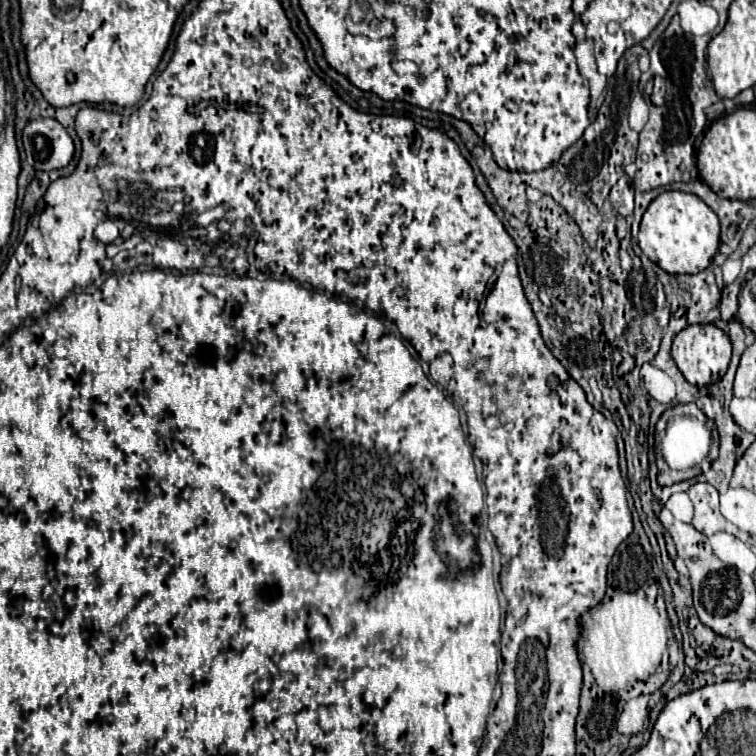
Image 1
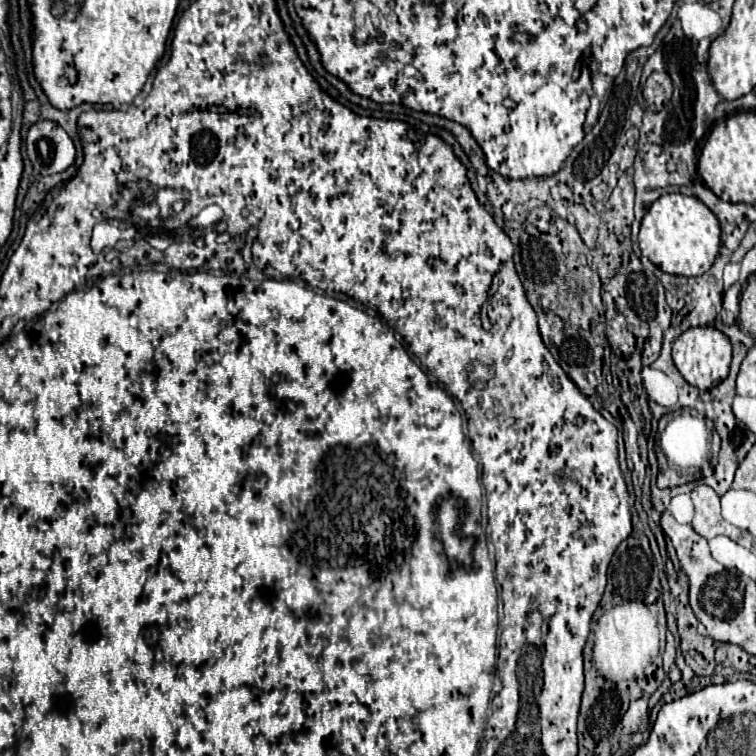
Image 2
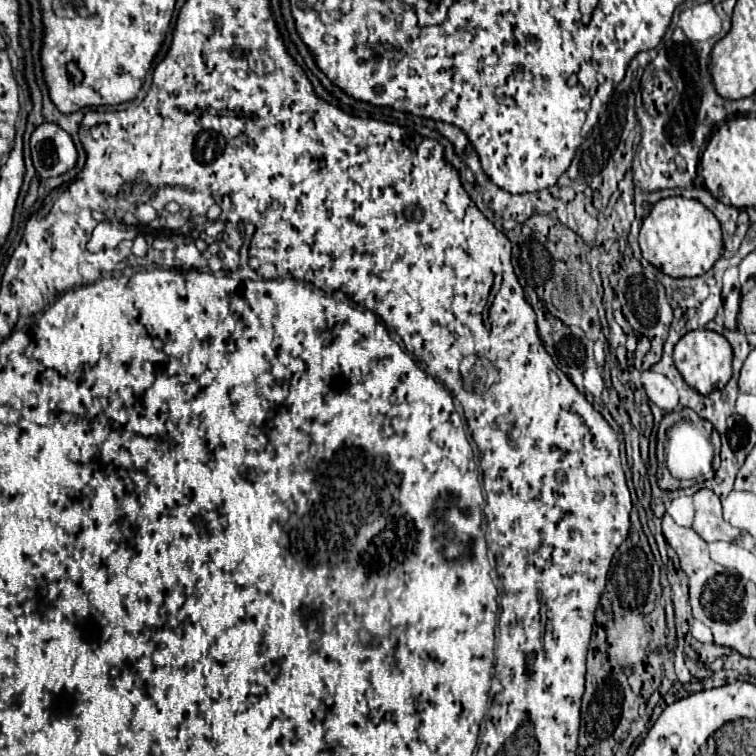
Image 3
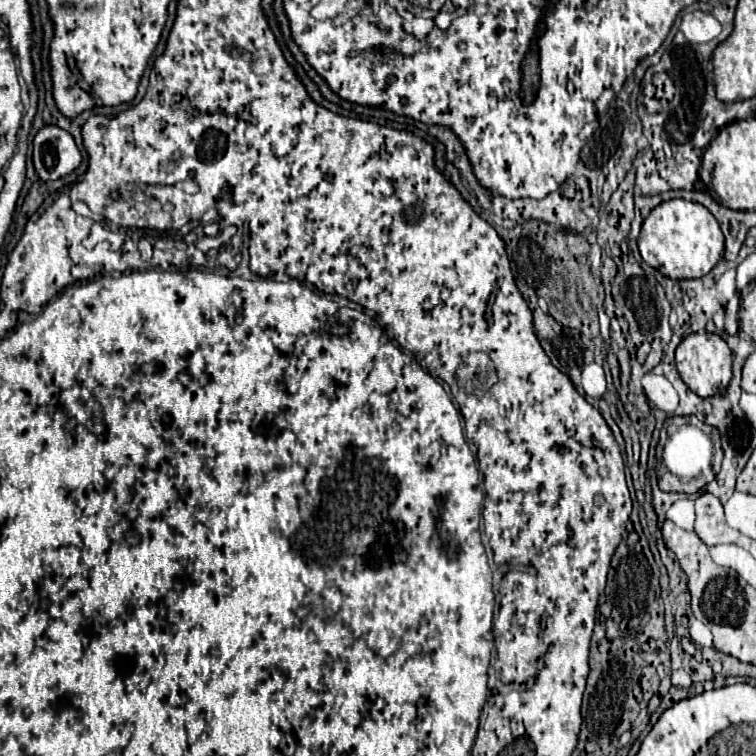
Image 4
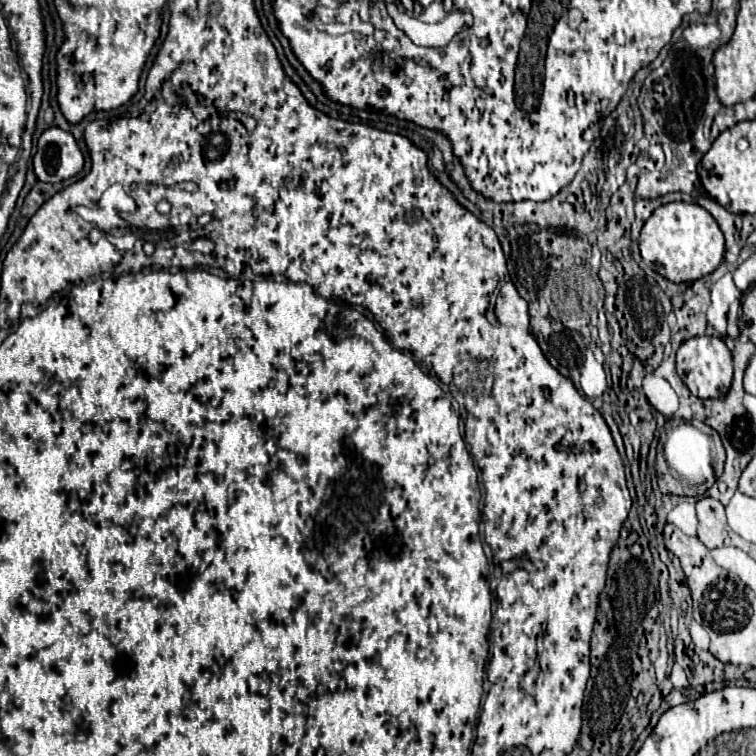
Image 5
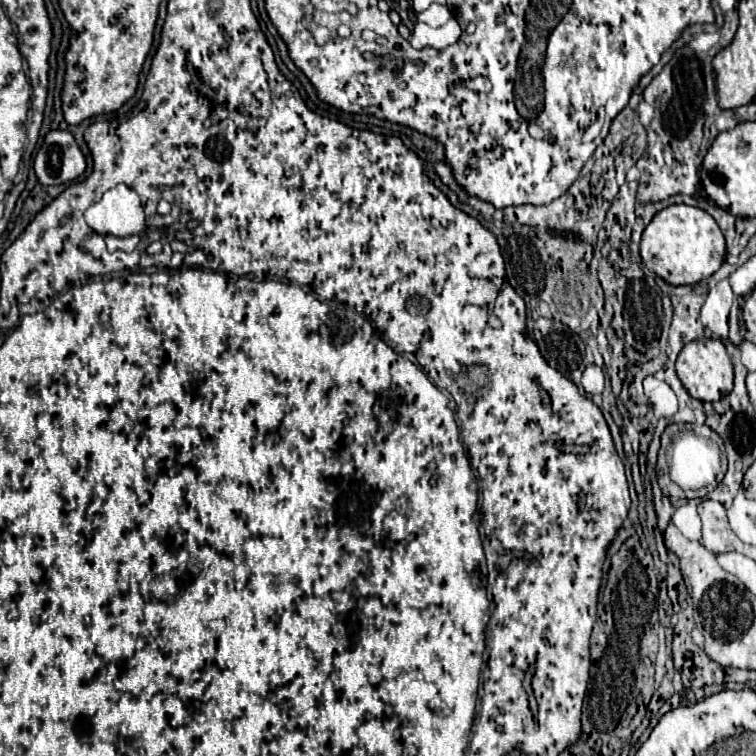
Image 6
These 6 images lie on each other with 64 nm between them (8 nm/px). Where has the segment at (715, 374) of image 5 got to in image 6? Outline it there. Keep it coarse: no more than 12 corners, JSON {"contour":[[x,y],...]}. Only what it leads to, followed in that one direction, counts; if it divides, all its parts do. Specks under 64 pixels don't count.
{"contour":[[716,338],[688,342],[676,372],[688,394],[716,402],[732,390],[732,362]]}

